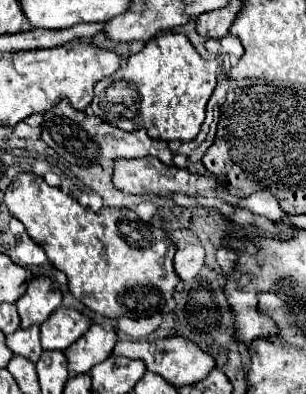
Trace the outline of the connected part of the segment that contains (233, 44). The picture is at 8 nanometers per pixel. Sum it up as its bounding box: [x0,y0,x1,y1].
[218,34,244,58]

